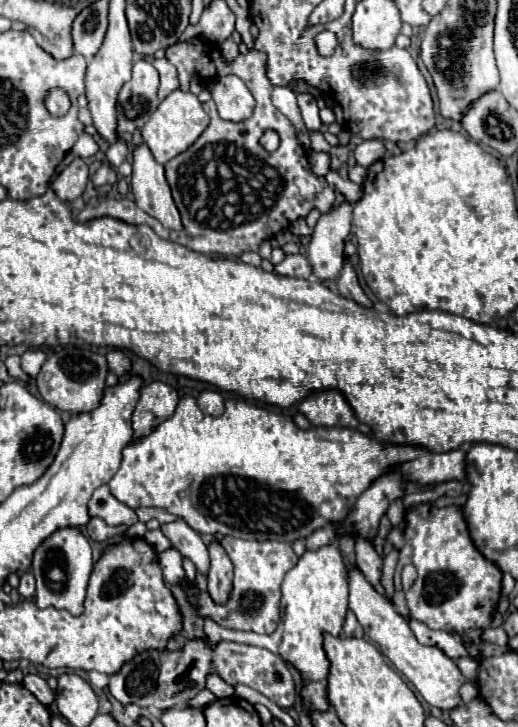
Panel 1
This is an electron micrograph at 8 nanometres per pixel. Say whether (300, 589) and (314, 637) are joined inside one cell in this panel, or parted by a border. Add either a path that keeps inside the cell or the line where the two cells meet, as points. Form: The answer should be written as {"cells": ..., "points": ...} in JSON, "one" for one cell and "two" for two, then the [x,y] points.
{"cells":"one","points":[[307,613]]}

